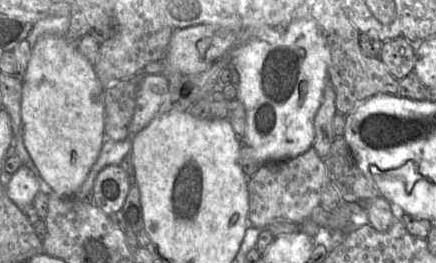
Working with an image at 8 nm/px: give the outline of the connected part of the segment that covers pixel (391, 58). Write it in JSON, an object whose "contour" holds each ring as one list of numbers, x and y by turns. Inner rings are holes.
{"contour":[[403,36,383,43,379,58,396,79,401,80,414,71,416,45]]}

